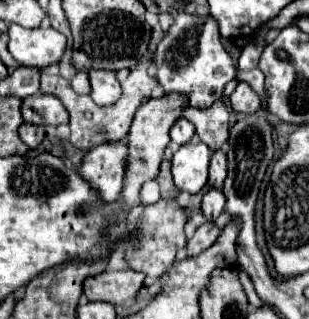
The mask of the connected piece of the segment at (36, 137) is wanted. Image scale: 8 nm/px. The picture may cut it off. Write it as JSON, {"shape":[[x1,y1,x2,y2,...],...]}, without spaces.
{"shape":[[21,124,21,140,29,146,29,148,37,148,45,136,45,128,41,126,33,126,33,124]]}

